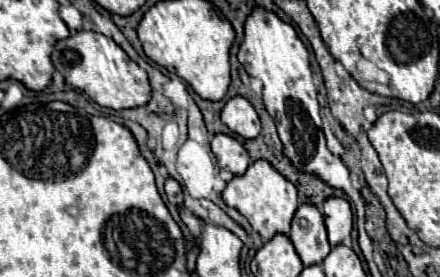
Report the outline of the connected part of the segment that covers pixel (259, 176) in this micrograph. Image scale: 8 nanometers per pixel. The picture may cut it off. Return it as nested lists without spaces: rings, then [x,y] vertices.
[[[256,159],[248,165],[244,175],[234,175],[226,189],[222,191],[222,199],[228,207],[238,209],[254,231],[268,241],[274,233],[288,233],[294,211],[298,209],[298,189],[284,175],[280,175],[266,159]]]

